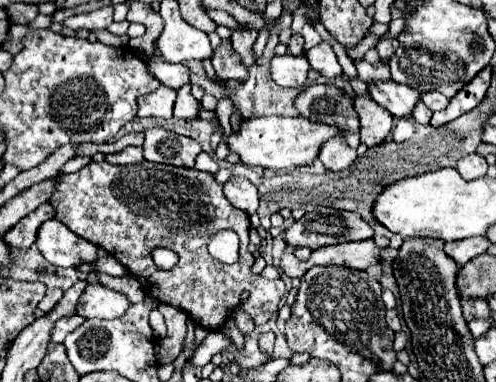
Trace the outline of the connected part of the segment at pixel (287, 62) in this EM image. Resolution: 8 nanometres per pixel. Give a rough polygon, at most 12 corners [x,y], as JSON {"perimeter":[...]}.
{"perimeter":[[274,56],[270,76],[278,86],[300,88],[306,56]]}

